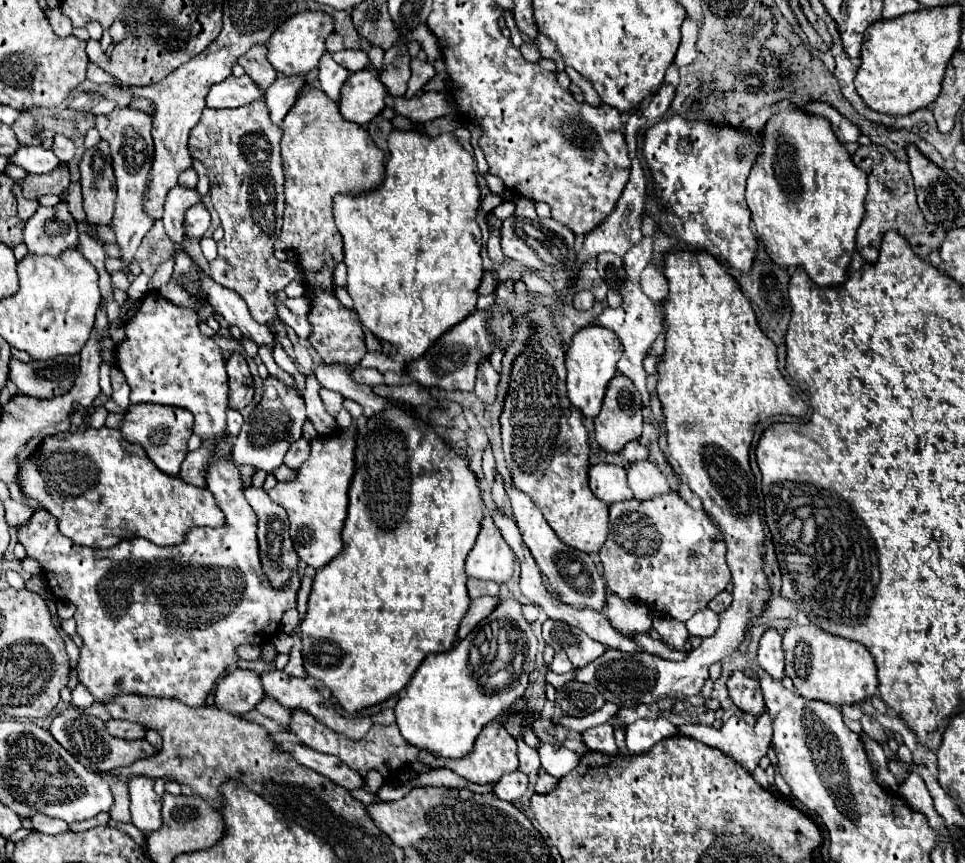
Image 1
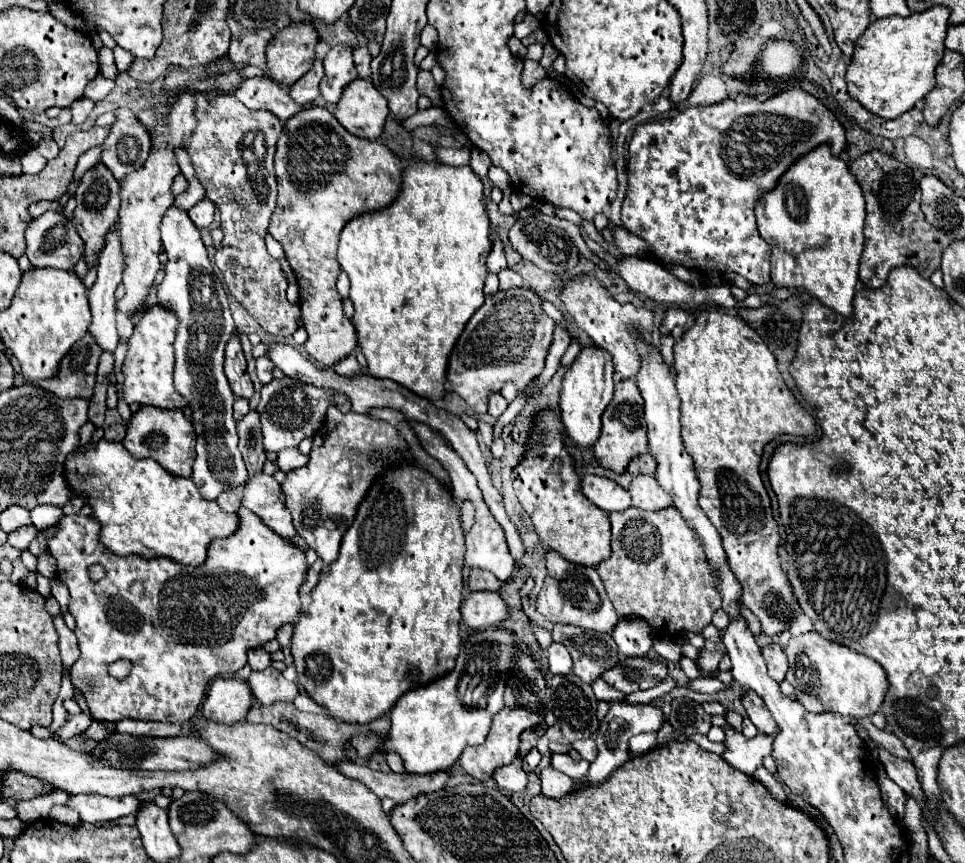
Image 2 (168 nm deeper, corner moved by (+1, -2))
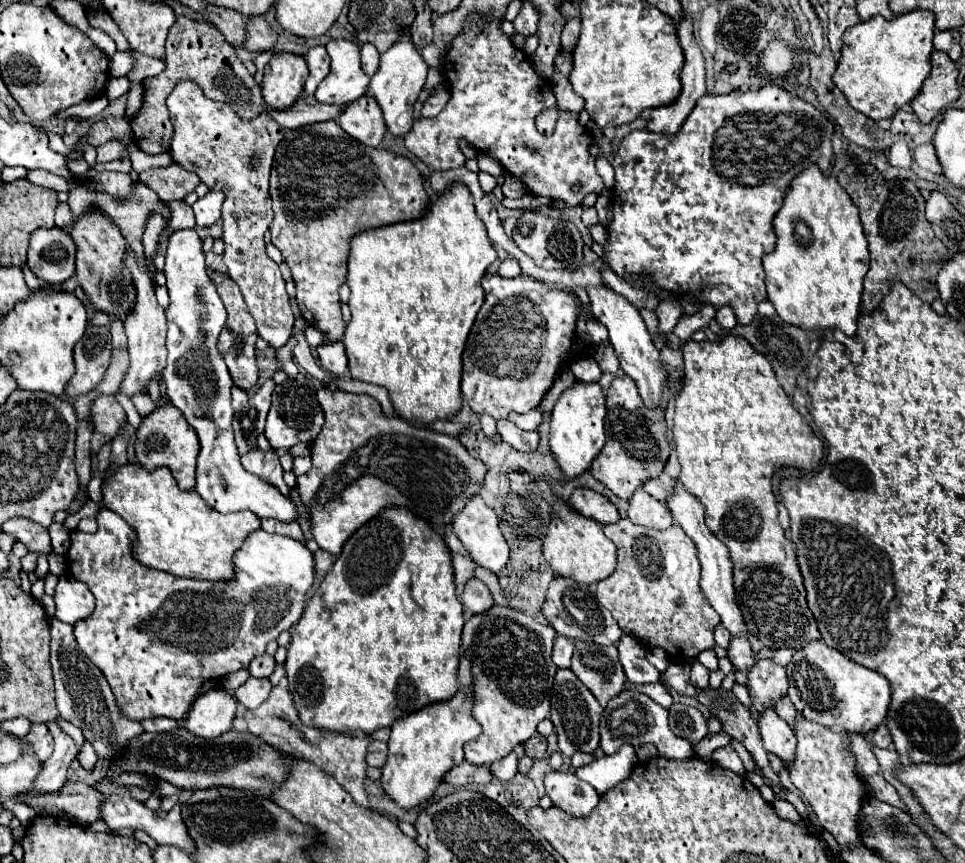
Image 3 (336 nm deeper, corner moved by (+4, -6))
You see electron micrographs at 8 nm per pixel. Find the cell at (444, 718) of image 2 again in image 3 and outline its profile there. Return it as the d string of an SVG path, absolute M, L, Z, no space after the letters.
M459 688L457 694L443 702L433 702L405 718L399 718L391 726L389 738L389 758L381 768L381 786L389 798L393 798L401 808L413 808L437 790L445 772L463 762L463 744L475 740L481 734L479 722L471 718L471 708L475 704L473 688Z

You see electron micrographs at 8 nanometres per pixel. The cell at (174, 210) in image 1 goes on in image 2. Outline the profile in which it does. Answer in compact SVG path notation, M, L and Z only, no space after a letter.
M172 206L162 220L162 244L168 256L164 266L166 278L156 290L158 304L172 310L178 318L176 332L176 366L174 388L188 400L192 412L192 424L196 430L196 460L192 482L198 486L206 500L216 500L222 492L234 490L246 484L248 470L238 450L238 434L232 418L232 404L236 396L224 374L224 348L234 332L234 320L230 316L226 290L220 280L220 272L210 264L206 246L200 238L200 230L188 218L184 210Z

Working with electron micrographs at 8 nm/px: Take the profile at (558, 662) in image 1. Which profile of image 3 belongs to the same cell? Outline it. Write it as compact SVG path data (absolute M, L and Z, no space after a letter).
M557 636L553 644L553 662L557 668L569 668L573 654L573 640L565 636Z

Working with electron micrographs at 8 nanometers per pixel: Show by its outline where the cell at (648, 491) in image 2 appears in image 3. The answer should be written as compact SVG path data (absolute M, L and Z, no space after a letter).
M637 488L635 494L631 496L627 516L635 524L643 524L647 528L657 528L657 530L665 530L673 524L671 512L667 510L667 506L659 504L659 500L655 500L643 488Z

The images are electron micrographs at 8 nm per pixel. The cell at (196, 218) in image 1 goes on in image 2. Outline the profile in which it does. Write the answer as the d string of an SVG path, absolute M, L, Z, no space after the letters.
M202 198L190 212L190 220L196 224L196 228L206 228L212 224L212 218L214 218L214 202L210 198Z

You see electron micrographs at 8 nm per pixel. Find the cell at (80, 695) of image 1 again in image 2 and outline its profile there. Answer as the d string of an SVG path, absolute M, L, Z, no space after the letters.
M86 712L76 714L76 716L70 716L70 720L66 720L66 726L58 728L58 730L54 732L54 736L56 736L56 738L60 738L60 740L68 740L68 738L76 736L78 732L86 730L90 722L92 722L92 720L90 720L90 716L88 716Z

